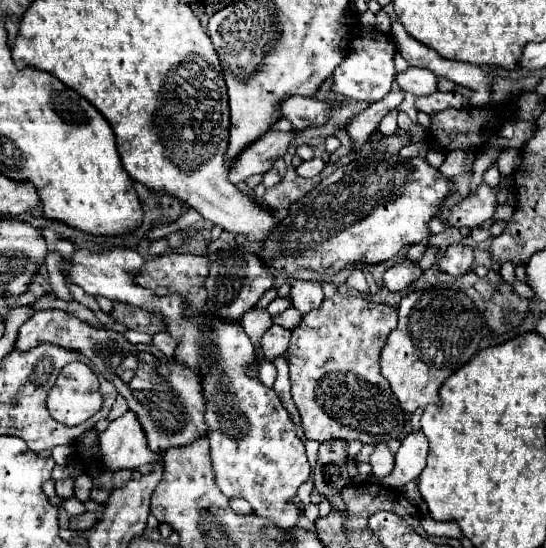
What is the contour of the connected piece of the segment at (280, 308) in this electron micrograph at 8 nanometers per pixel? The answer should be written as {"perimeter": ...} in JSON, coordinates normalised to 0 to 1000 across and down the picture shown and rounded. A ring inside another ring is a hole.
{"perimeter":[[[504,544],[504,547],[489,558],[489,569],[493,569],[496,577],[504,577],[507,569],[522,569],[522,566],[533,562],[533,558],[537,558],[533,544]]]}

